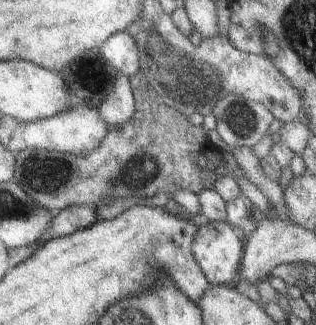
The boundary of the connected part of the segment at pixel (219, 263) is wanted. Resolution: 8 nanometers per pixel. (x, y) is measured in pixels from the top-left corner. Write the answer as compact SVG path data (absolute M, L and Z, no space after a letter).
M208 220L205 225L198 227L192 242L192 251L210 285L230 284L240 267L244 243L244 239L238 237L227 221Z

